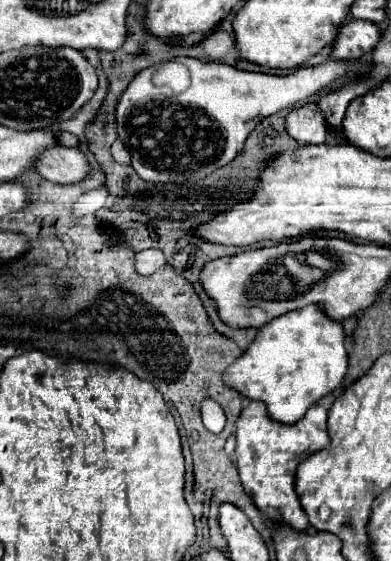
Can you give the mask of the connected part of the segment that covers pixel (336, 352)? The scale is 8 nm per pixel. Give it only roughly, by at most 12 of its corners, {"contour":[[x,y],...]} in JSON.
{"contour":[[342,323],[264,325],[224,381],[292,425],[342,383]]}

